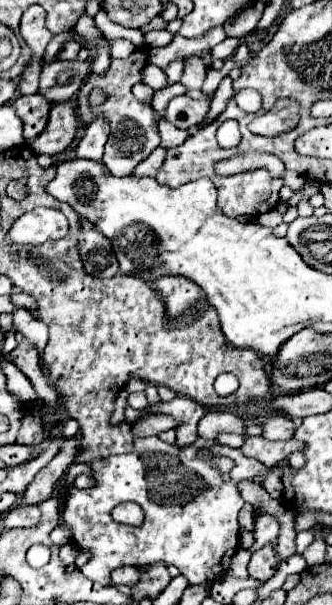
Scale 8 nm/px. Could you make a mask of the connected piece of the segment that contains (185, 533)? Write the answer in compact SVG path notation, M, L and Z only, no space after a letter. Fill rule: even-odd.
M157 436L135 438L133 444L135 450L131 454L89 462L95 476L93 488L67 490L63 526L71 532L71 540L79 550L91 552L91 560L81 572L93 582L109 586L111 572L119 566L143 568L173 564L191 586L213 584L227 572L229 560L239 548L237 516L243 508L239 482L263 480L273 468L241 456L241 450L221 446L217 440L205 440L201 436L191 446L167 444ZM199 448L233 458L235 468L227 474L219 474L213 466L195 458ZM119 502L139 504L145 512L145 522L141 526L115 522L111 510Z

